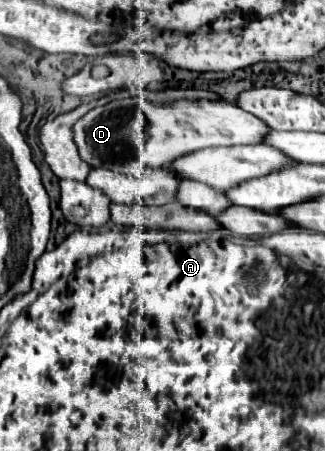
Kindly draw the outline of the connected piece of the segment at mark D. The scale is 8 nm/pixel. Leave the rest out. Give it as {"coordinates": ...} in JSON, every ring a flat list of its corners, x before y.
{"coordinates":[[137,96,115,100,107,106,91,110,75,124,75,142,79,146,81,158,85,158,85,162,89,162,93,168,109,166,111,170,117,170,123,152,121,146,125,146,125,150,133,150,143,164,159,168,203,148,263,144,267,132,271,132,271,128,265,126,263,120,223,100,179,100,167,106,153,106,145,98]]}

